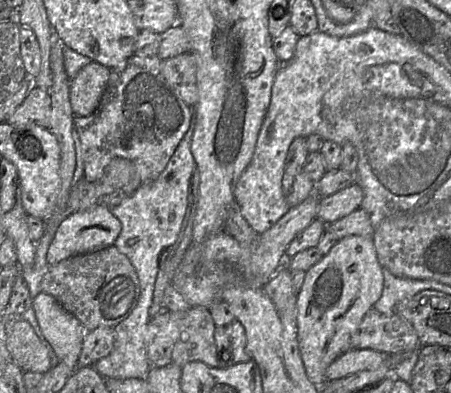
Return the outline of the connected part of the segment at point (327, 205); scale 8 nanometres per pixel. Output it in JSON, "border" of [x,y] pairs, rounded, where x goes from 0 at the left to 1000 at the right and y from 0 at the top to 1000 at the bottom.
{"border":[[[783,466],[776,473],[725,501],[712,501],[705,527],[705,557],[734,570],[800,527],[807,501],[803,476]]]}

